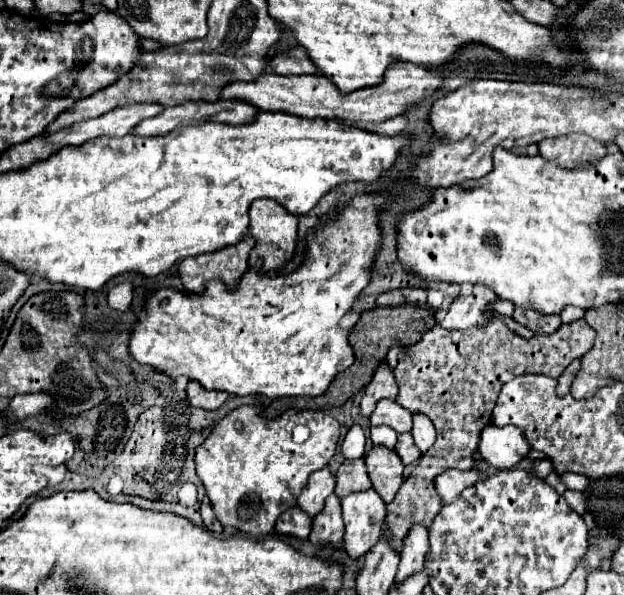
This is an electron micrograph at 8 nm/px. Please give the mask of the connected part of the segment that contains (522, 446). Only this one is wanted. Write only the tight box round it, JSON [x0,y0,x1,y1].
[480,426,532,470]

